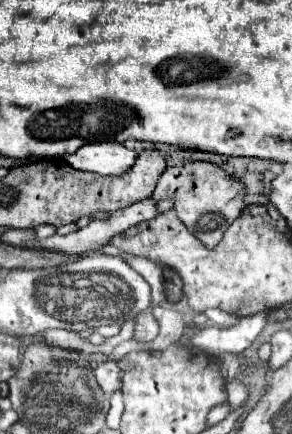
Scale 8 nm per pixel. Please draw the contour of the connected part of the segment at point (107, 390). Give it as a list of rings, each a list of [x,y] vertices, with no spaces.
[[[104,362],[104,364],[98,364],[96,370],[94,370],[94,378],[98,382],[98,386],[102,388],[104,396],[112,396],[114,392],[120,390],[120,368],[116,362]]]

